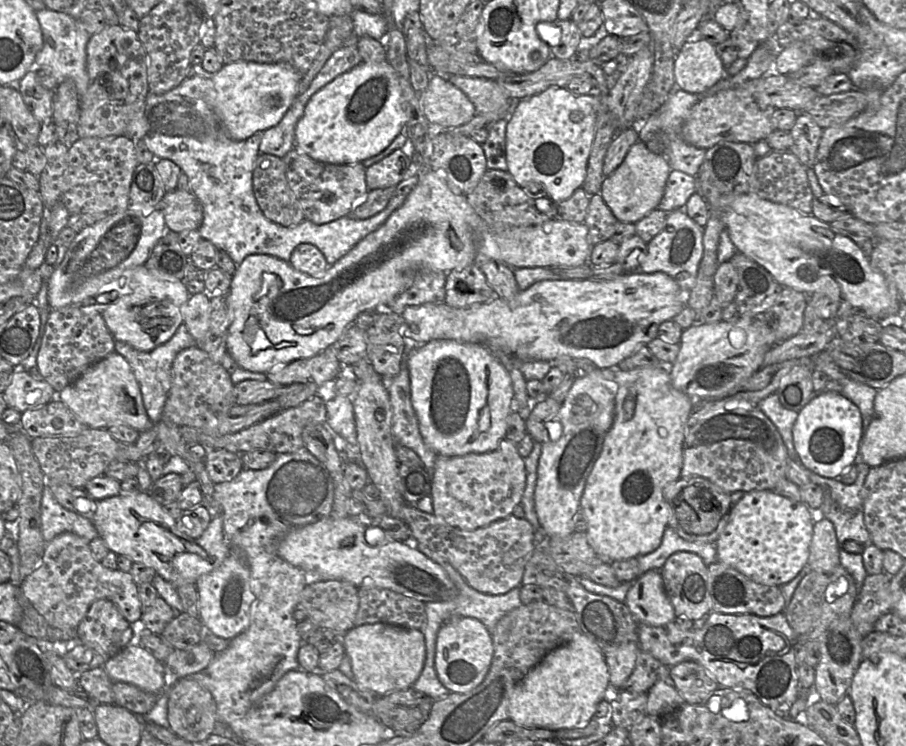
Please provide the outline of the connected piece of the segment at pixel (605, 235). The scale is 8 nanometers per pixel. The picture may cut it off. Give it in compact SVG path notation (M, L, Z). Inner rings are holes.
M600 193L590 196L586 217L583 221L588 227L587 241L591 246L610 239L618 220L605 203Z

